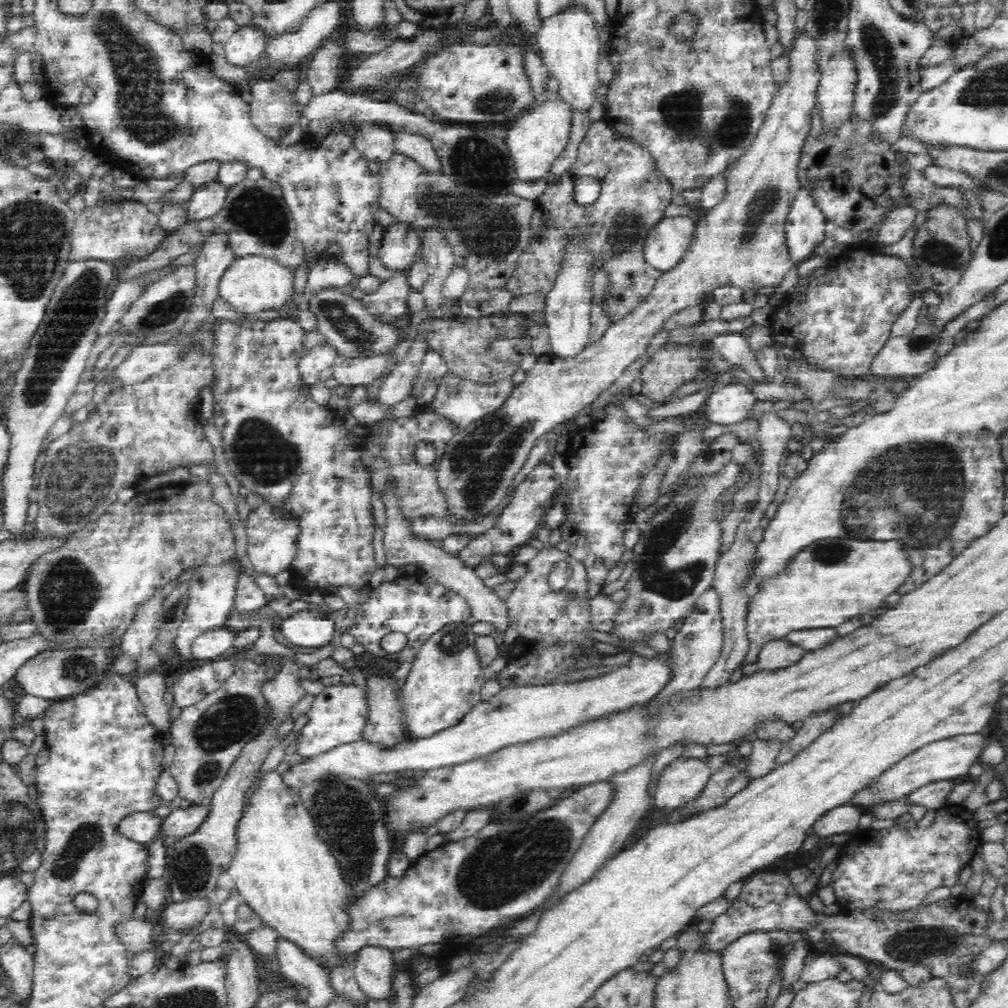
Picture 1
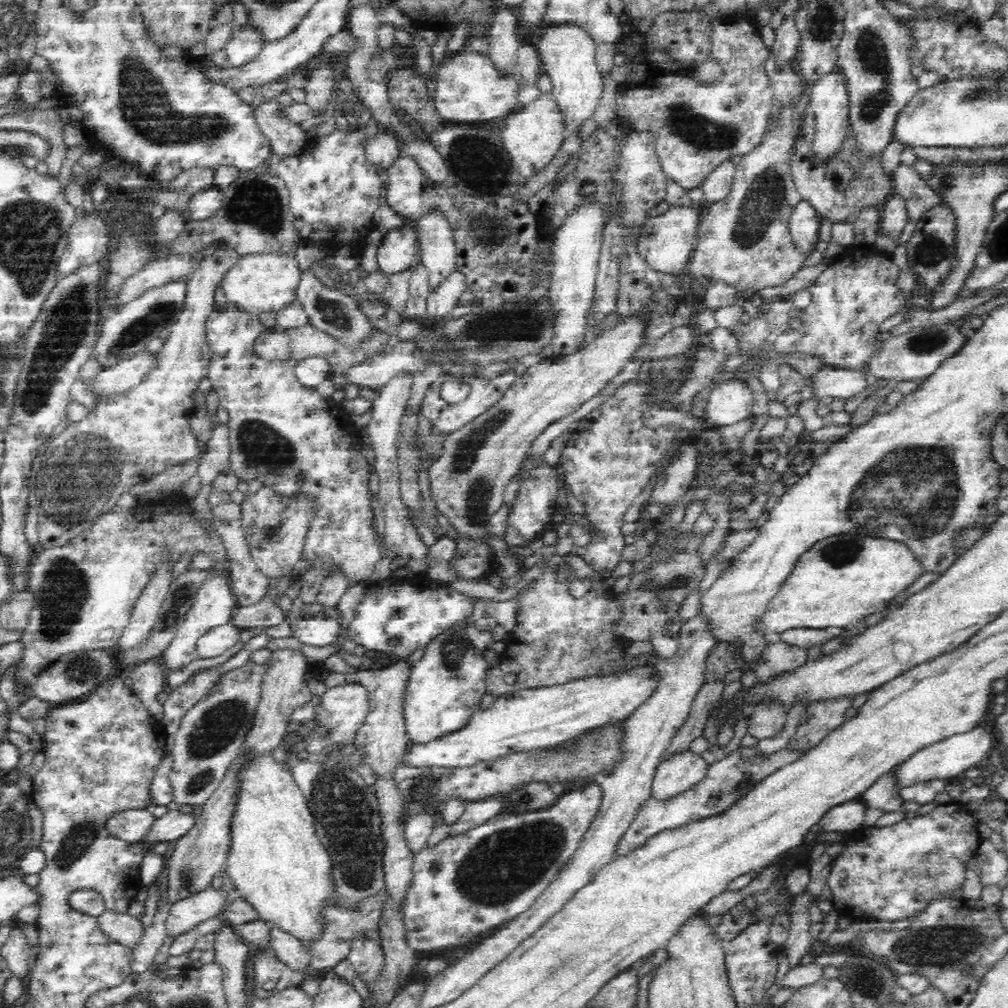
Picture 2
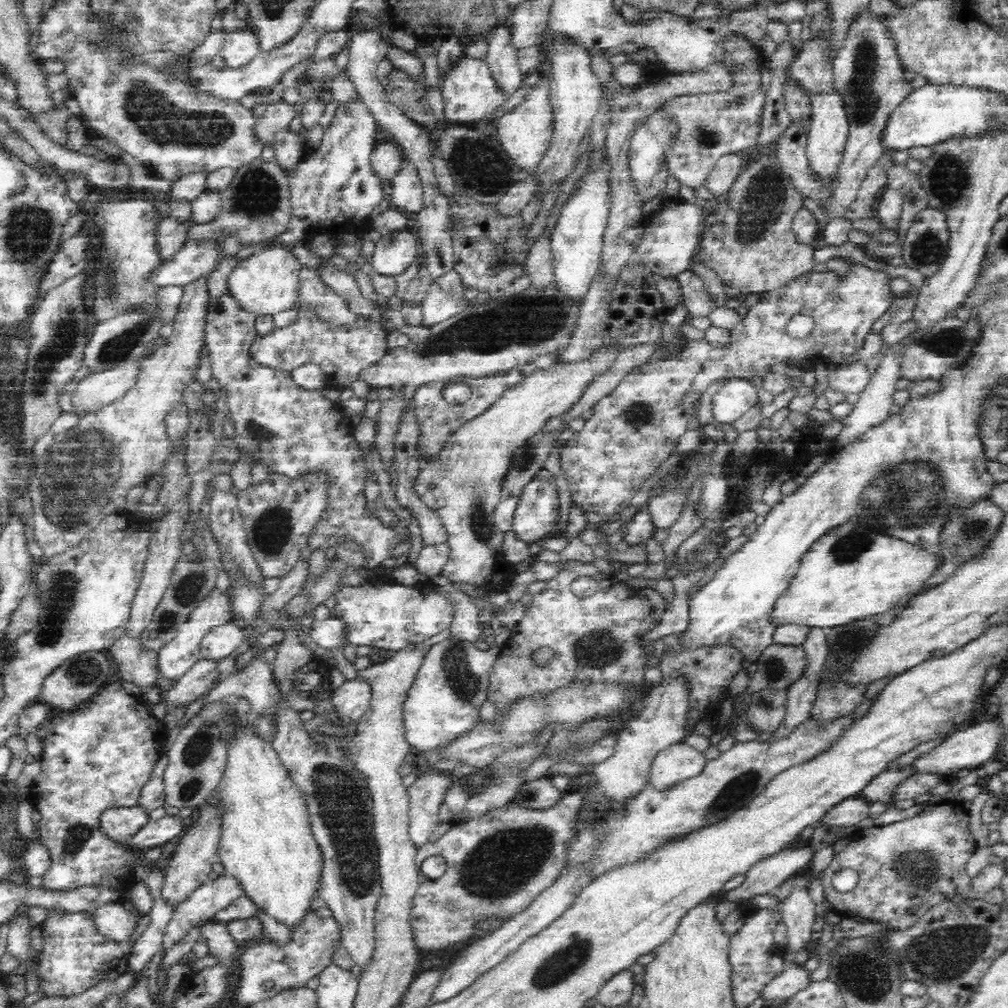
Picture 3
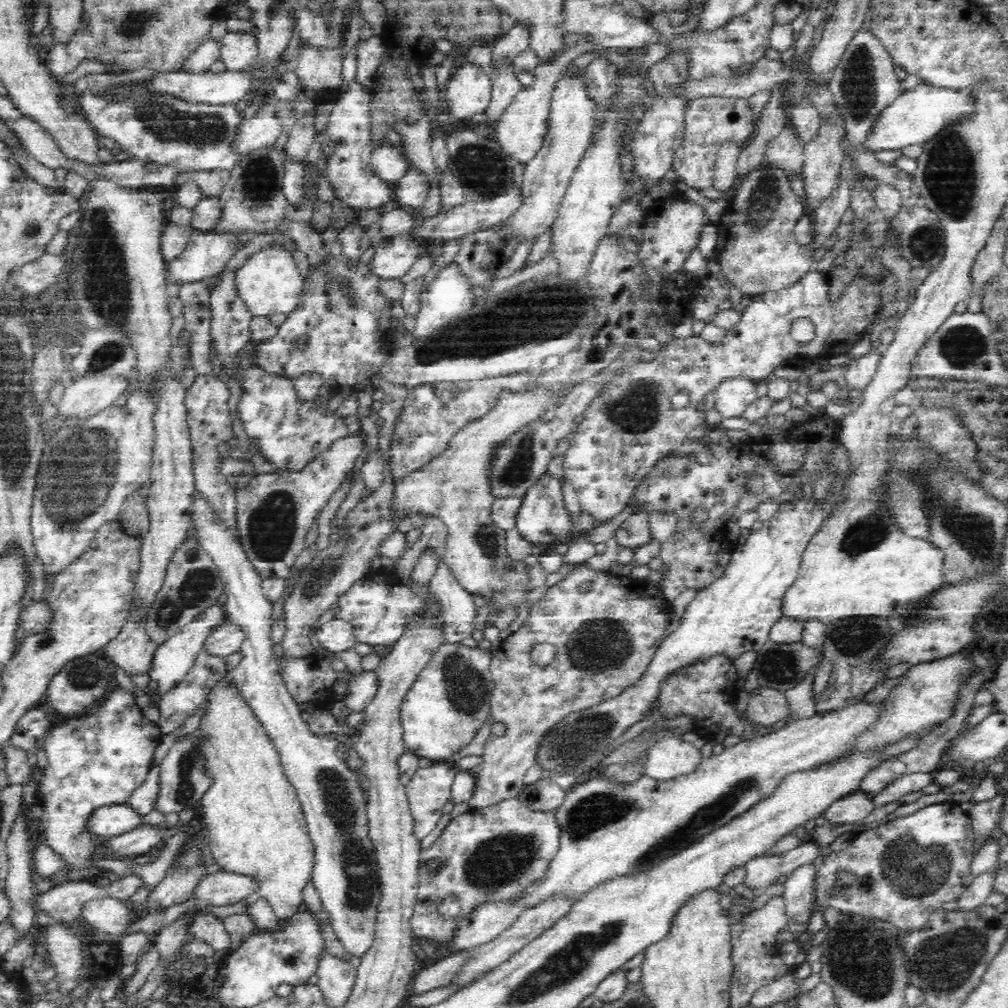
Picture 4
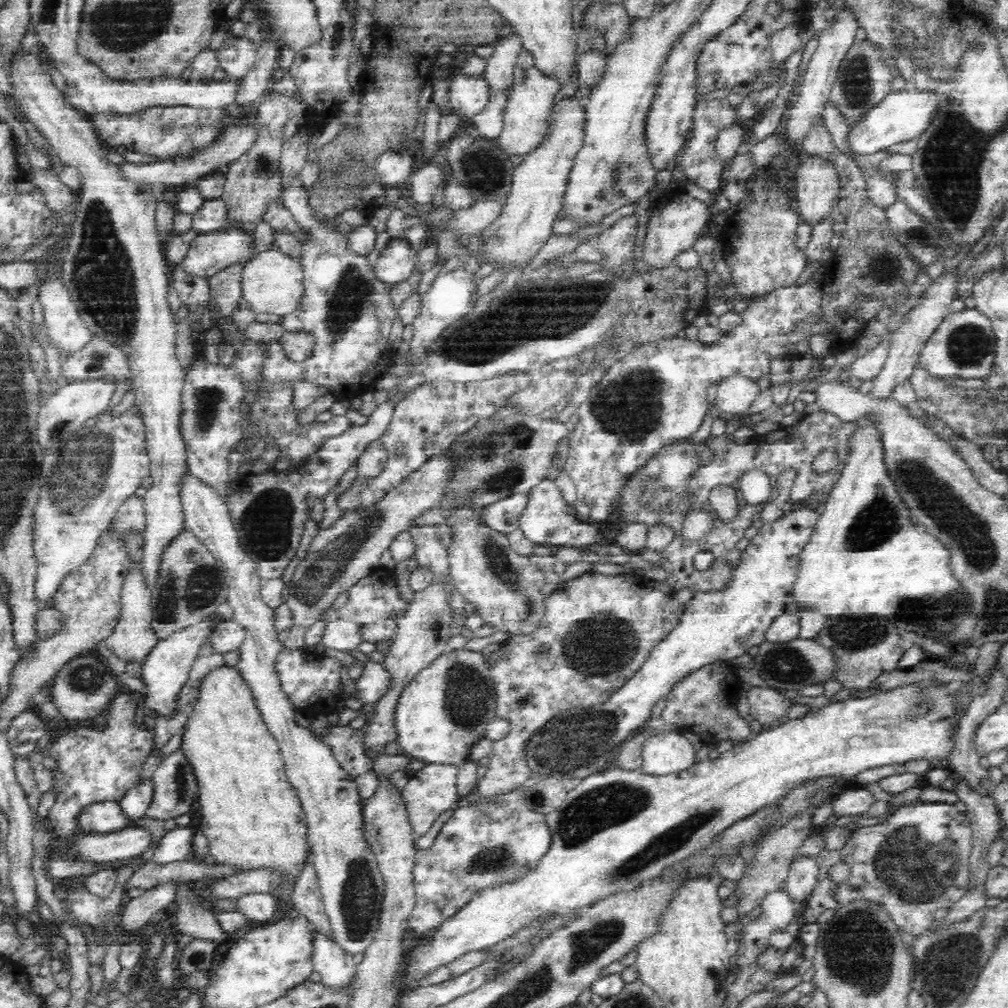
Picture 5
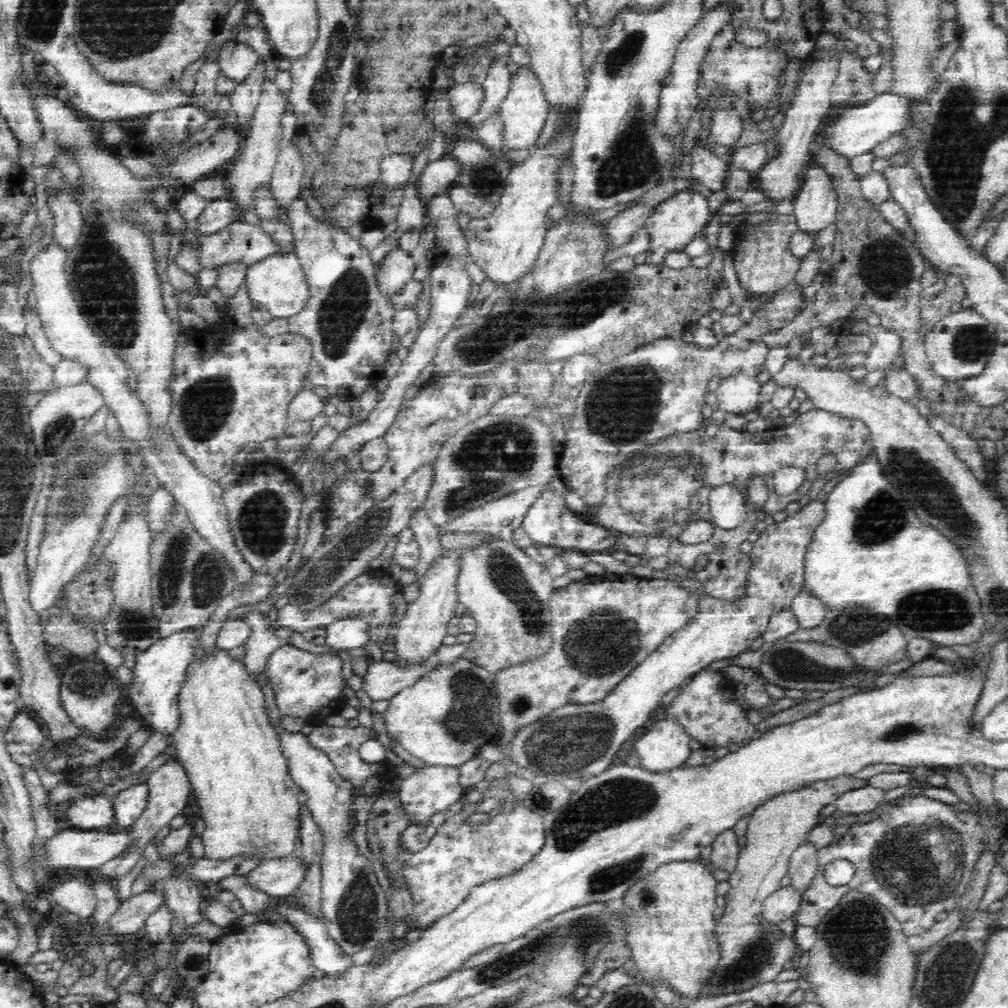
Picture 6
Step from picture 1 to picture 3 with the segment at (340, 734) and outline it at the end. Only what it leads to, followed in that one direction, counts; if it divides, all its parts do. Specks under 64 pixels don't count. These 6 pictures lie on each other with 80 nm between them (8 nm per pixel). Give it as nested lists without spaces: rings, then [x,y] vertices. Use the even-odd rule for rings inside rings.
[[[361,674],[333,690],[332,699],[336,711],[347,722],[358,721],[361,714],[369,707],[372,696],[370,681]]]

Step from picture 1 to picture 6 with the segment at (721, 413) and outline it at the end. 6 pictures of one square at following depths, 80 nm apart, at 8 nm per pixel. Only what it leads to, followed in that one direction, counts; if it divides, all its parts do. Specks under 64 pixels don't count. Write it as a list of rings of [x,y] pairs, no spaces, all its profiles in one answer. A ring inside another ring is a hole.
[[[738,373],[723,377],[714,392],[717,405],[726,412],[743,414],[760,404],[761,385],[756,375]]]

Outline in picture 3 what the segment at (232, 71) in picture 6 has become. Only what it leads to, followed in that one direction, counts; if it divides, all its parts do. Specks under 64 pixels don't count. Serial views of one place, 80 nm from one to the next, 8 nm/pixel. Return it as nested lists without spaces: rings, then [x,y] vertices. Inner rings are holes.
[[[252,30],[233,31],[223,34],[221,57],[226,66],[244,68],[259,54],[259,39]]]

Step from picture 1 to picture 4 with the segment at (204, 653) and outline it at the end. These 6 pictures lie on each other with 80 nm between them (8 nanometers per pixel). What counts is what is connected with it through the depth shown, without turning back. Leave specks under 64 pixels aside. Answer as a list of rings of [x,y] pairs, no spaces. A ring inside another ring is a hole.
[[[224,620],[210,633],[205,646],[212,654],[225,658],[239,650],[244,637],[245,632],[241,626]]]

